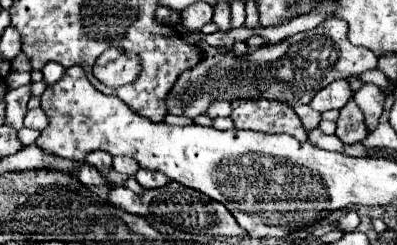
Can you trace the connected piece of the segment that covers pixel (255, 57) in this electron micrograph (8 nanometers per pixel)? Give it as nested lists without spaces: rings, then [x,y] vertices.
[[[328,18],[320,26],[294,34],[280,44],[262,46],[256,52],[248,52],[238,58],[232,50],[212,48],[204,40],[198,42],[206,48],[206,58],[192,70],[186,70],[172,92],[168,94],[168,112],[176,116],[196,118],[208,110],[214,100],[236,102],[242,98],[268,98],[278,102],[296,100],[308,104],[324,86],[340,78],[360,76],[366,70],[378,66],[378,58],[366,50],[352,46],[346,38],[346,22],[340,18]]]

